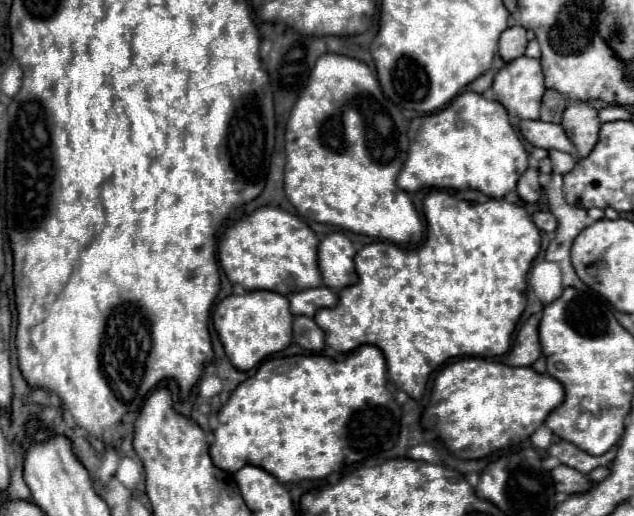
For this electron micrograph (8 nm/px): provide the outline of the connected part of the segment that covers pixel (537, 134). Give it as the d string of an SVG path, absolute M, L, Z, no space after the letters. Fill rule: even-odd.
M519 121L521 135L535 147L543 149L557 149L563 153L575 153L573 143L565 135L559 123L545 123L545 121Z

